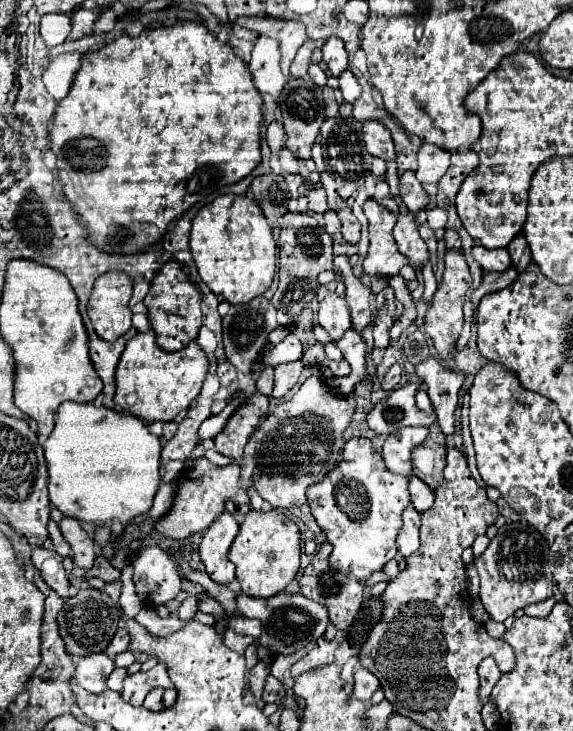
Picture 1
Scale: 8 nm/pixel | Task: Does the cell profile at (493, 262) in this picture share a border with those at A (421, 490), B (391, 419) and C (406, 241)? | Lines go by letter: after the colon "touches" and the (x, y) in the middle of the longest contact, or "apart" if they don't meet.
A: apart
B: apart
C: apart

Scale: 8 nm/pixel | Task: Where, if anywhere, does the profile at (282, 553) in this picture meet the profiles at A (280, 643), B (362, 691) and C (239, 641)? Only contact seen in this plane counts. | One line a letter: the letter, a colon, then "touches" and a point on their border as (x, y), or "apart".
A: touches (261, 597)
B: apart
C: apart

